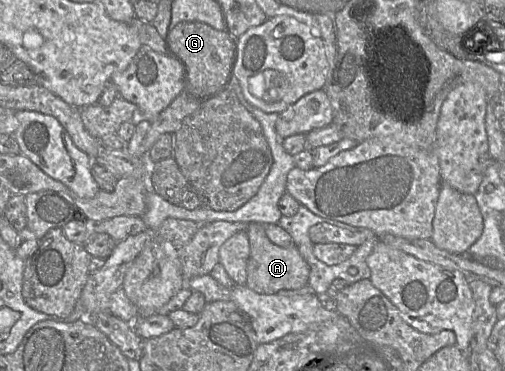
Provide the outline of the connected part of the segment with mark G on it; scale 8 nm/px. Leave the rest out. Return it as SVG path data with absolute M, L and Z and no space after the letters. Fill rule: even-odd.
M180 22L169 30L167 40L171 53L186 67L184 91L204 101L222 89L232 74L236 59L236 39L227 30L217 30L202 22Z

